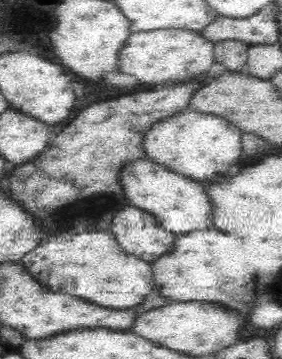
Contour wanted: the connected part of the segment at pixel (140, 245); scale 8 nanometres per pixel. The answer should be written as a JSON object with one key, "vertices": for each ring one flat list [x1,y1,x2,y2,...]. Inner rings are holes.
{"vertices":[[130,204,114,214,112,234,114,234,114,238,116,238,116,242,120,244,122,250,128,250,130,254,138,254,148,262,152,262,166,249,172,248,173,238,175,237,173,232,160,225,160,222,152,213]]}

